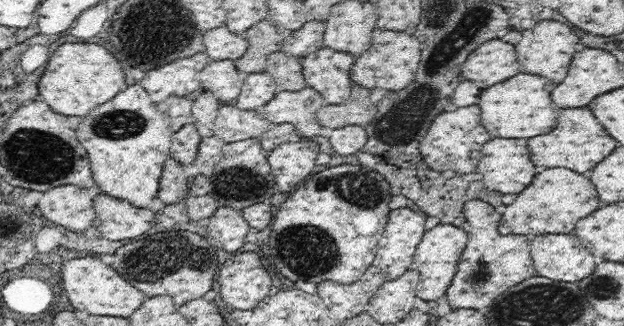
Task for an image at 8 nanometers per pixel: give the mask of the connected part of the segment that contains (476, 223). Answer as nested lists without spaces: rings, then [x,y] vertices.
[[[479,199],[464,202],[462,208],[466,221],[469,222],[468,243],[458,262],[453,277],[453,284],[447,290],[447,300],[451,308],[487,308],[499,294],[507,292],[512,286],[537,276],[531,262],[529,238],[525,236],[503,236],[498,231],[498,222],[502,213],[494,206]]]

